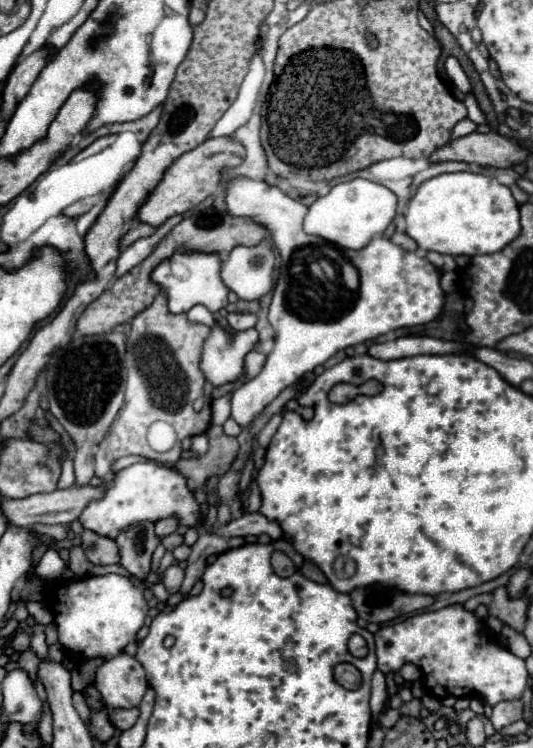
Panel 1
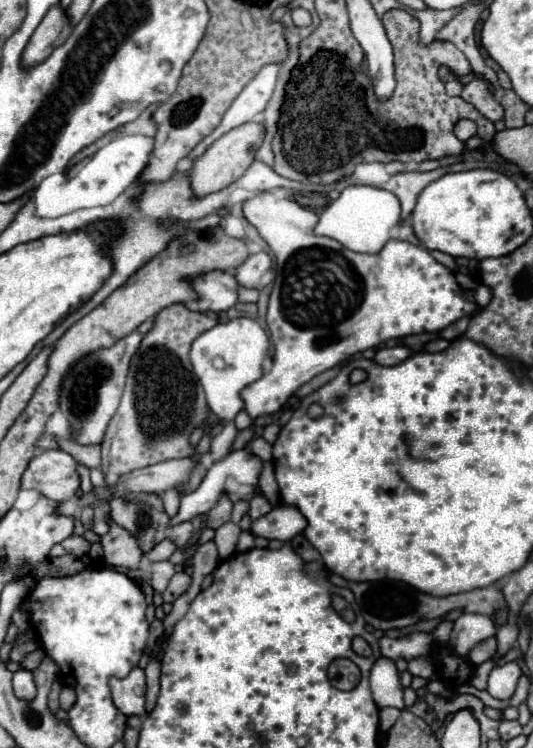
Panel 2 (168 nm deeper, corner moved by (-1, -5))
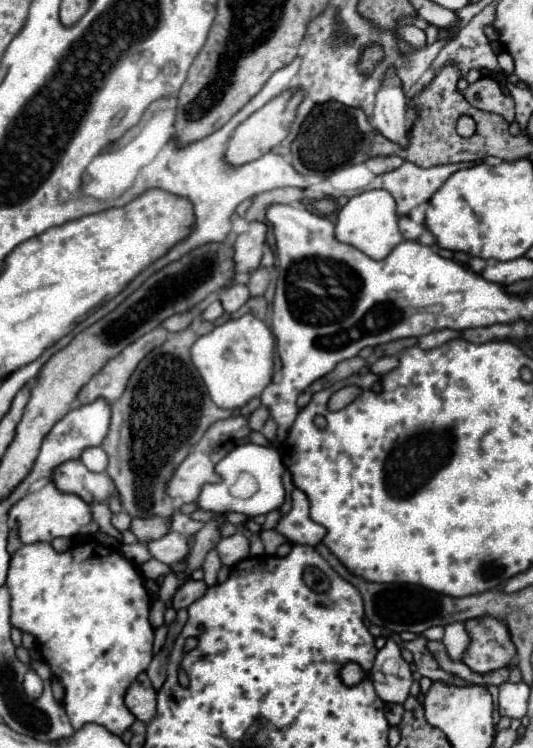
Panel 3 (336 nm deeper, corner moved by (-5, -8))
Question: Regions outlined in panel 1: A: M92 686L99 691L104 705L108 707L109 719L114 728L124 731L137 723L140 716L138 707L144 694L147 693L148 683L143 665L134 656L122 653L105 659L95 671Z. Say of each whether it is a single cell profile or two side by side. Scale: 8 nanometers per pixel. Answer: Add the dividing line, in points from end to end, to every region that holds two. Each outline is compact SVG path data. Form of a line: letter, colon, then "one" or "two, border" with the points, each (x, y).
A: two, border (137, 707), (122, 708), (108, 709)

